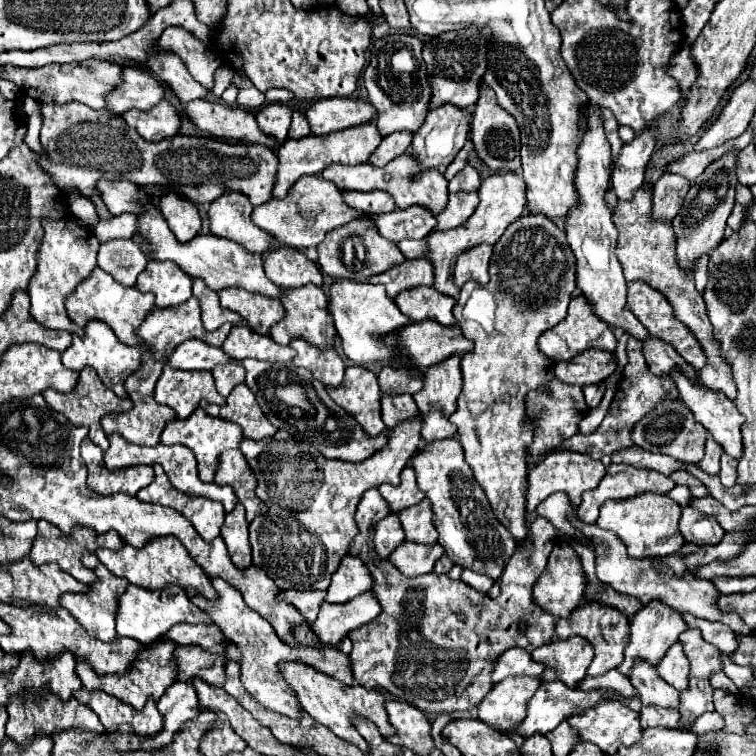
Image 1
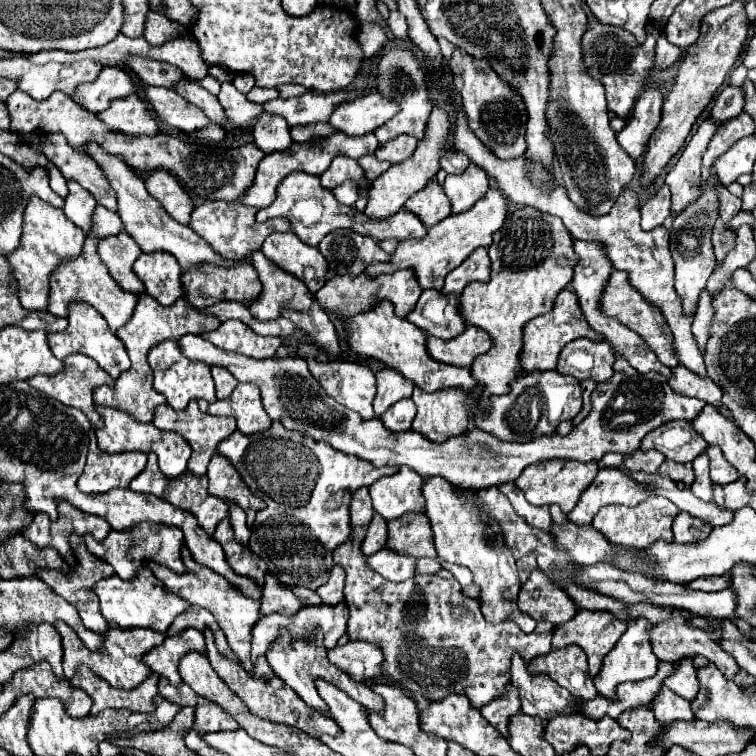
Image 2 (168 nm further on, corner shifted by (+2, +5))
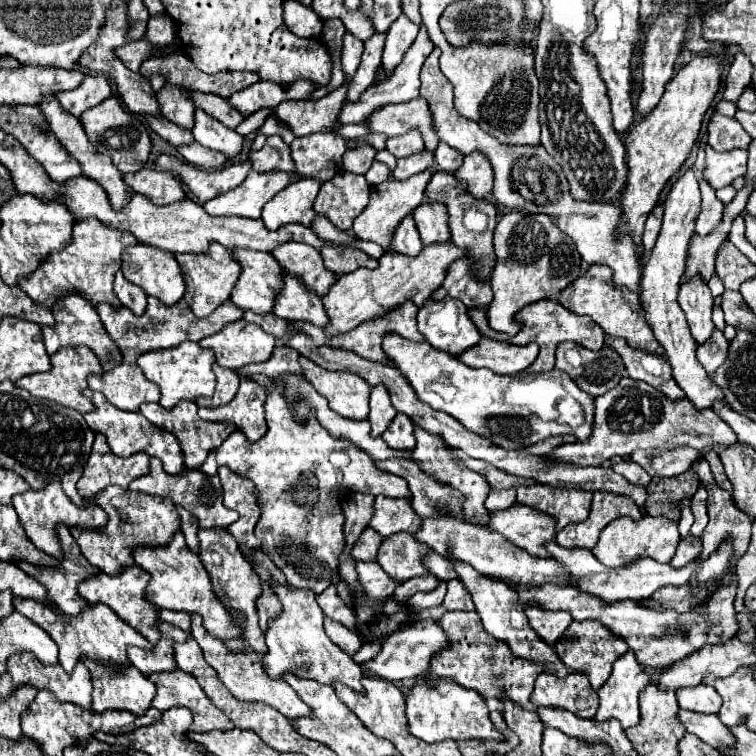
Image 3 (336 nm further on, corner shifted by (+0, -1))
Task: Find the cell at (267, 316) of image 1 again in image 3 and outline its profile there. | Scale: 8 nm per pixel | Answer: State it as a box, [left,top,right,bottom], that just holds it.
[176,243,240,317]

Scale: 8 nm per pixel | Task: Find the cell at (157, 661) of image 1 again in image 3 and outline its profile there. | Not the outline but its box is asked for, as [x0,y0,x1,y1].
[14,599,152,673]

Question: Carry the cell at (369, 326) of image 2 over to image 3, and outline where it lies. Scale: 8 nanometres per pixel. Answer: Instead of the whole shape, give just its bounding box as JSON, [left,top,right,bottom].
[384,333,594,449]

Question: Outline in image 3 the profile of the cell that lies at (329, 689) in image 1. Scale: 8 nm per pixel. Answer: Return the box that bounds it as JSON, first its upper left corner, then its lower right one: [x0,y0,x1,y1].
[262,583,362,691]

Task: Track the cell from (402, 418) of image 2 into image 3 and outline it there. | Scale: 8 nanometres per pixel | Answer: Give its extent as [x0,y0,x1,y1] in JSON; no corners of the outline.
[382,413,416,451]

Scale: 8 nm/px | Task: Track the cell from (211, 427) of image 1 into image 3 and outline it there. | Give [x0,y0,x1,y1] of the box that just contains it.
[140,401,236,469]

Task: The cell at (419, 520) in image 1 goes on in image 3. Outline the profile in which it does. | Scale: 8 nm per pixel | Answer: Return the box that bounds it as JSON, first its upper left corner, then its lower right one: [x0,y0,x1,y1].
[376,533,430,585]

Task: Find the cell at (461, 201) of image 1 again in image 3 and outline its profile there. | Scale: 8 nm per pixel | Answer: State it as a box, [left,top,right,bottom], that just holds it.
[454,153,494,199]

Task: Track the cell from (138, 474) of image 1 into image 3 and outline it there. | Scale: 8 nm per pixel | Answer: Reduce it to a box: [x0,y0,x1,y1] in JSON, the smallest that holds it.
[76,433,148,499]

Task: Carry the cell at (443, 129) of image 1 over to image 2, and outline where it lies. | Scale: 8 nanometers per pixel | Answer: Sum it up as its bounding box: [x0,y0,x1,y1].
[364,107,452,217]

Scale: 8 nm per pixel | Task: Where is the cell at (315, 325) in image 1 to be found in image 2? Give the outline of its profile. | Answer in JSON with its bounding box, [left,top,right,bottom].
[250,251,316,321]

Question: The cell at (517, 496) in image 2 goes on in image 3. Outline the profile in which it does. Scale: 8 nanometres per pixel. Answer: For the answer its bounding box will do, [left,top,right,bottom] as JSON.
[486,489,516,511]

